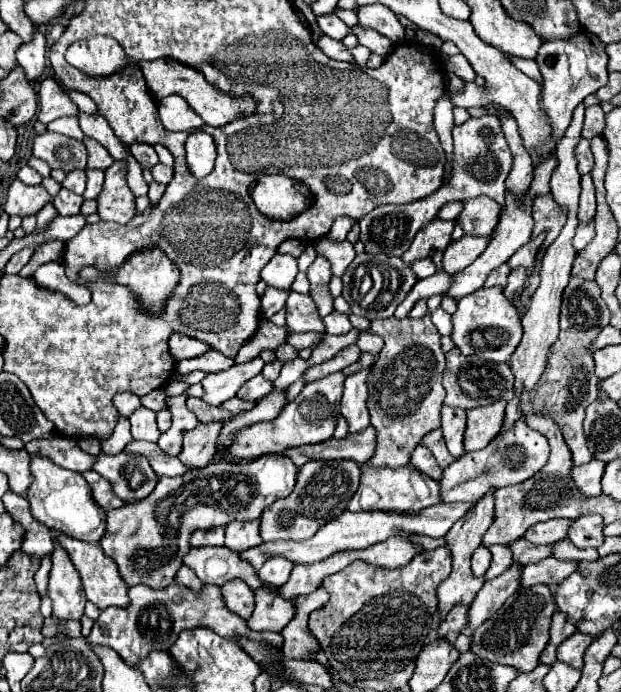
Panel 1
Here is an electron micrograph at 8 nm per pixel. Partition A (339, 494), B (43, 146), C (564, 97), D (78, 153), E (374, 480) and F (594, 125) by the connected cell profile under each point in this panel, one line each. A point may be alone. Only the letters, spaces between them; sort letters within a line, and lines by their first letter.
A
B D
C
E
F

